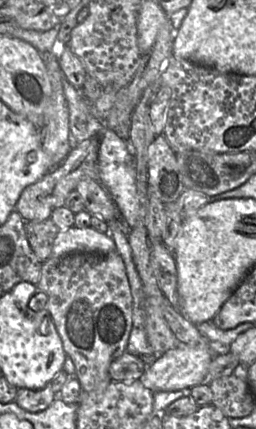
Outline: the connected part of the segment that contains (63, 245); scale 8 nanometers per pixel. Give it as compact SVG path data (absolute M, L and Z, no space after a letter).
M72 226L59 230L50 257L60 257L72 253L105 255L113 251L116 251L116 246L108 234L101 233L92 227Z

